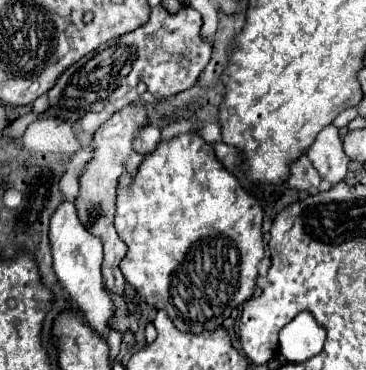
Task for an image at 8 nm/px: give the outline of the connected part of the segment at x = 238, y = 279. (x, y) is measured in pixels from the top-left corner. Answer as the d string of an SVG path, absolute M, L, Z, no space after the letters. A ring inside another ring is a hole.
M190 130L186 134L178 134L170 140L160 140L160 144L148 152L144 156L144 160L140 162L138 170L134 176L130 176L128 172L122 174L120 178L120 184L118 184L118 210L116 210L116 220L114 220L114 228L118 232L118 236L126 242L128 246L128 254L124 256L124 260L120 262L120 270L126 278L126 282L130 286L136 288L136 292L140 294L140 298L156 308L156 310L166 310L168 316L172 318L172 322L182 330L182 332L192 332L192 334L200 334L204 330L214 330L218 326L222 326L222 320L230 316L230 312L244 304L254 288L256 288L256 276L258 276L258 264L260 260L264 258L264 242L262 242L262 206L260 202L250 196L244 188L240 188L238 180L218 162L216 154L214 154L214 148L196 132L196 130Z

